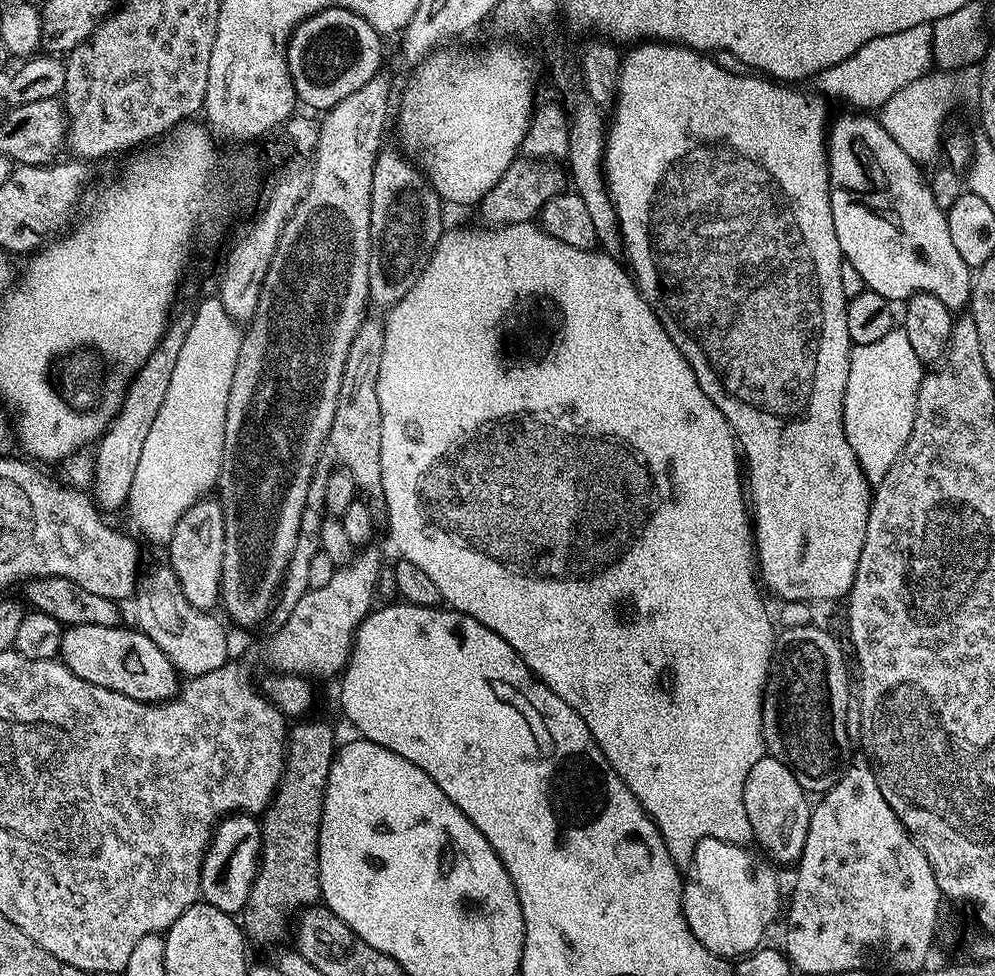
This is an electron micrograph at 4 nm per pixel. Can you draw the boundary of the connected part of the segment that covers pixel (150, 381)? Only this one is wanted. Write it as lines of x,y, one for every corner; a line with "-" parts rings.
179,312
169,319
168,329
154,354
150,354
140,371
127,381
120,408
95,445
90,492
96,507
105,513
116,512
120,507
123,509
128,503
128,495
134,486
134,470
138,470
138,462
142,459
142,445
150,435
150,426
166,398
166,389
170,387
170,378
174,374
178,354
182,351
182,342
186,342
186,334
190,334
192,312

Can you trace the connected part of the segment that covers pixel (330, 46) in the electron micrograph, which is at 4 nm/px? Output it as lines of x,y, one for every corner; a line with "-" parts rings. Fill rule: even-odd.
327,8
310,18
306,18
292,31
288,40
288,69
294,82
297,101
308,108
327,110
338,106
342,98
354,94
354,90
366,86
370,78
374,78
381,71
384,60
384,44
381,33
370,26
370,22
363,20
345,8

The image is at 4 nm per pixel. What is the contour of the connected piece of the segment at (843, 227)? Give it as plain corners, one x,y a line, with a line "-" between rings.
854,114
858,116
840,116
831,121
828,129
828,181
830,182
830,210
834,214
834,230
836,237
840,243
840,249
844,252
844,259
850,261
854,266
854,270
858,270
858,274
862,274
862,282
865,289
876,291
891,302
907,301
908,297
916,292
929,291
928,276
964,276
969,275
970,269
966,266
966,262
962,262
962,257
958,254
958,249
954,247
954,242
950,238
950,230
948,229
948,217
945,209
940,208
934,202
934,194
932,193
932,185
926,179
926,172
921,165
910,158
910,154
906,154
906,150
902,150
902,146
898,146
898,142
894,142
894,138
890,138
890,134
886,134
886,130
880,125
879,119
872,114

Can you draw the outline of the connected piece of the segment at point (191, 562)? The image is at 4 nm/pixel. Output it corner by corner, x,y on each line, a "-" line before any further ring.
207,496
195,503
175,524
166,548
168,563
178,575
182,592
190,604
200,611
215,609
219,603
222,557
225,554
225,515
219,499

